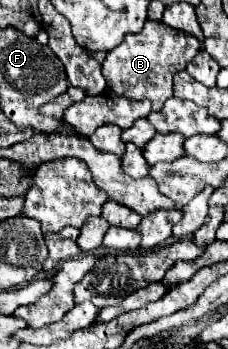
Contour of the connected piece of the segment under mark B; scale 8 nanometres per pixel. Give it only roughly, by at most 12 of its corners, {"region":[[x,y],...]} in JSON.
{"region":[[147,20],[107,52],[107,88],[159,112],[199,38]]}

